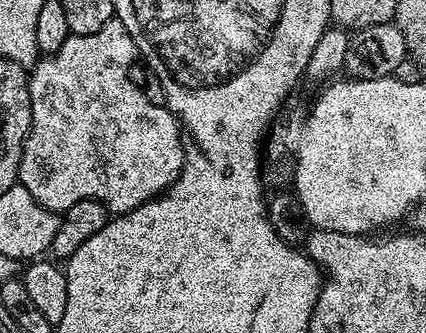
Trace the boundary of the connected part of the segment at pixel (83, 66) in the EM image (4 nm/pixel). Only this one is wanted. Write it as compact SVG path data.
M114 18L95 34L70 34L57 52L33 65L28 73L33 125L25 139L17 178L39 206L64 214L75 202L99 200L110 213L120 214L143 206L177 181L185 161L181 126L168 107L152 105L142 85L129 77L138 56L127 26Z

